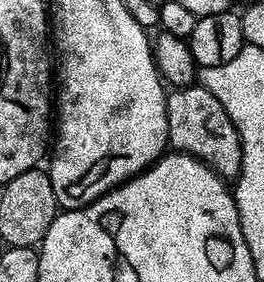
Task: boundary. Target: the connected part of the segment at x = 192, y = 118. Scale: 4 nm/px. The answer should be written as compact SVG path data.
M200 83L171 88L166 95L166 114L168 145L171 150L192 155L223 179L237 178L242 169L240 135L232 119L228 119L228 111L220 107L220 99L216 99L212 91L208 91Z

